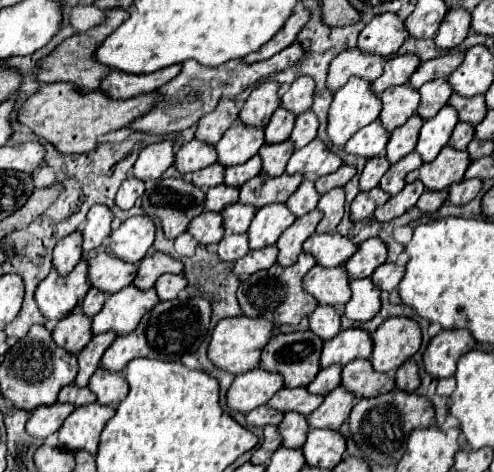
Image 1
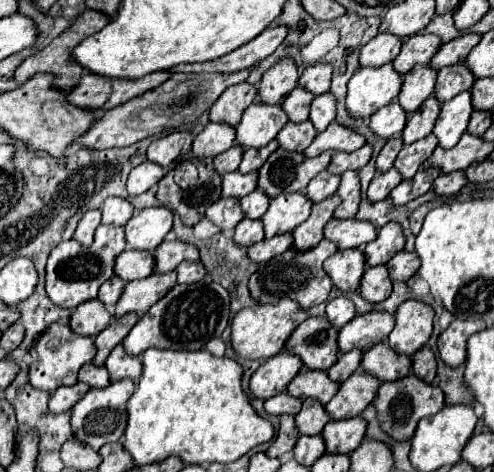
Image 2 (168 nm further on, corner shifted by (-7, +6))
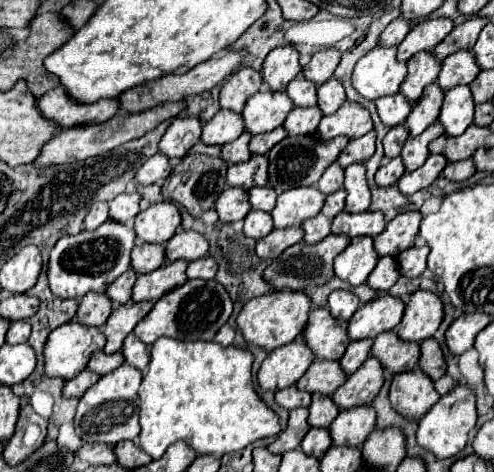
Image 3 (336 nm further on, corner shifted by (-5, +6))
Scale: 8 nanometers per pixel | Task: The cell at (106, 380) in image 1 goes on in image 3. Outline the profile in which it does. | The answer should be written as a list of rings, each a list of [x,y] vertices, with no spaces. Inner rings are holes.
[[[131,332],[125,342],[123,342],[123,348],[121,348],[121,354],[125,356],[125,362],[137,370],[145,370],[147,364],[149,364],[149,352],[147,352],[147,346],[143,342],[137,340],[137,336]]]

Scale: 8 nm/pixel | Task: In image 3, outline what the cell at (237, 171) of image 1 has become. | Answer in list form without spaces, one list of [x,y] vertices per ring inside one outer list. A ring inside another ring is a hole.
[[[275,128],[273,132],[261,134],[261,136],[253,136],[249,142],[249,152],[251,154],[267,154],[281,138],[285,138],[285,128]]]

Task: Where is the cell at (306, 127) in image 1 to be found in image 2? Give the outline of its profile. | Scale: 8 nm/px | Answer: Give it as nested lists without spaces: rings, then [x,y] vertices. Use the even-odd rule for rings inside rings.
[[[331,92],[313,98],[309,120],[313,122],[317,132],[323,132],[335,120],[335,96],[331,96]]]

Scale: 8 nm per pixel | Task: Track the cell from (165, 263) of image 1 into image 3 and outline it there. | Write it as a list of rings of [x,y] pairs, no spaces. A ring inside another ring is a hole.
[[[179,230],[167,244],[165,244],[165,256],[167,262],[175,262],[175,260],[195,260],[195,258],[203,258],[207,256],[209,250],[209,242],[193,232],[193,230]]]

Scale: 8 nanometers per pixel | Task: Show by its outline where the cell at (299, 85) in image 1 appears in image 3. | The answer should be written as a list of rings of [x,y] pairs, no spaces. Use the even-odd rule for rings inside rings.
[[[335,48],[319,50],[317,54],[313,54],[311,62],[303,68],[303,76],[319,86],[333,76],[333,72],[339,64],[339,58],[341,58],[341,54]]]

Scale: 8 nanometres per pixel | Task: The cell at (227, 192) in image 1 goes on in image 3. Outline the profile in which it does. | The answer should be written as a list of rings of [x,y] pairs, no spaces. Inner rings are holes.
[[[251,156],[243,164],[233,164],[227,170],[227,186],[251,190],[267,184],[267,156]]]

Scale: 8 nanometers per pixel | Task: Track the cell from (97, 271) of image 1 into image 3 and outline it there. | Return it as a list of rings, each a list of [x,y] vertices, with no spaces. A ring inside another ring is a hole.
[[[137,244],[131,250],[131,268],[137,274],[149,274],[165,264],[165,248],[161,244]]]

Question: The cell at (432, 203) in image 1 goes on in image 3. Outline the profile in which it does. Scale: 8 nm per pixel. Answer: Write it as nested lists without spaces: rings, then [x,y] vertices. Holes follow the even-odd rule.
[[[459,160],[457,164],[447,164],[443,170],[443,176],[451,182],[465,182],[467,178],[471,178],[475,172],[475,164],[473,160]]]

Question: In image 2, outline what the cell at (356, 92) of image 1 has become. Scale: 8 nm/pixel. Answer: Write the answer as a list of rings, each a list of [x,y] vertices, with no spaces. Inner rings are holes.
[[[393,64],[379,68],[359,68],[349,80],[347,110],[353,118],[369,118],[383,104],[389,104],[401,90],[401,76]]]

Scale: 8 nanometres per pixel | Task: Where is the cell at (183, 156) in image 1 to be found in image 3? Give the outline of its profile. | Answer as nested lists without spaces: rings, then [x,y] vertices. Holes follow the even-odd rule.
[[[219,110],[209,122],[205,122],[199,142],[205,146],[223,146],[231,140],[237,140],[243,134],[243,130],[245,128],[243,128],[241,114]]]

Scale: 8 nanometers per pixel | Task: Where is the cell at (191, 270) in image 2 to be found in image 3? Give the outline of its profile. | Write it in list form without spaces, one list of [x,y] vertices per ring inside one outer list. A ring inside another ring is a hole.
[[[211,256],[193,260],[193,262],[189,262],[189,266],[187,266],[187,278],[211,280],[211,278],[215,278],[215,272],[217,272],[217,262],[215,262]]]

